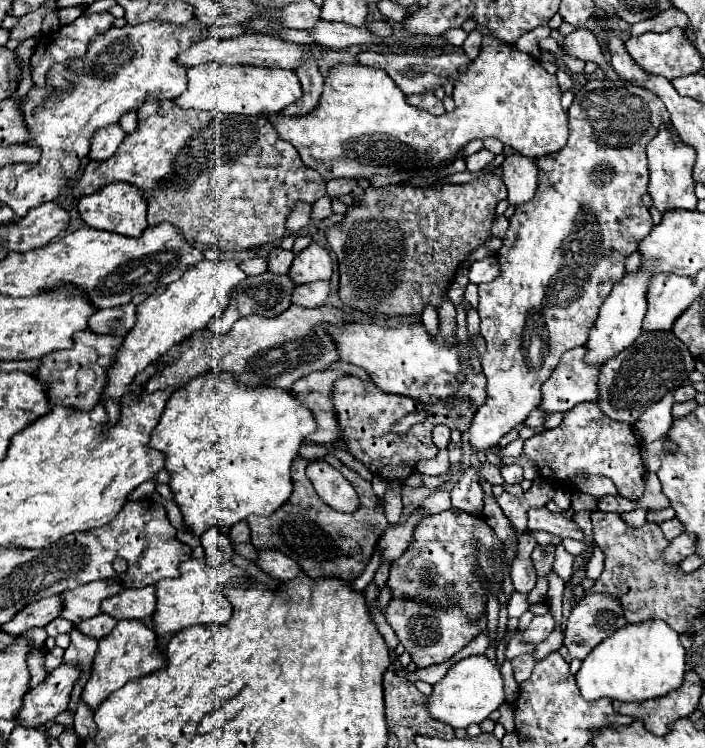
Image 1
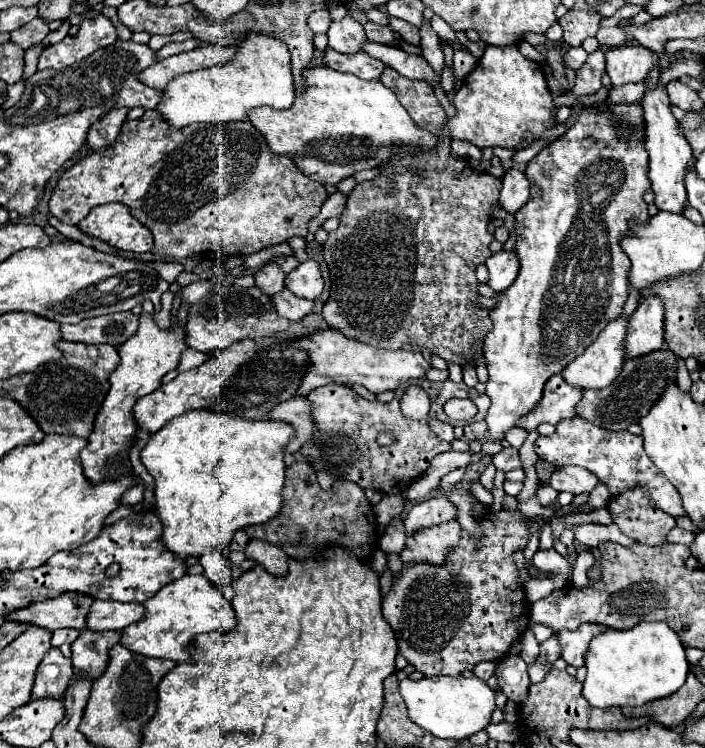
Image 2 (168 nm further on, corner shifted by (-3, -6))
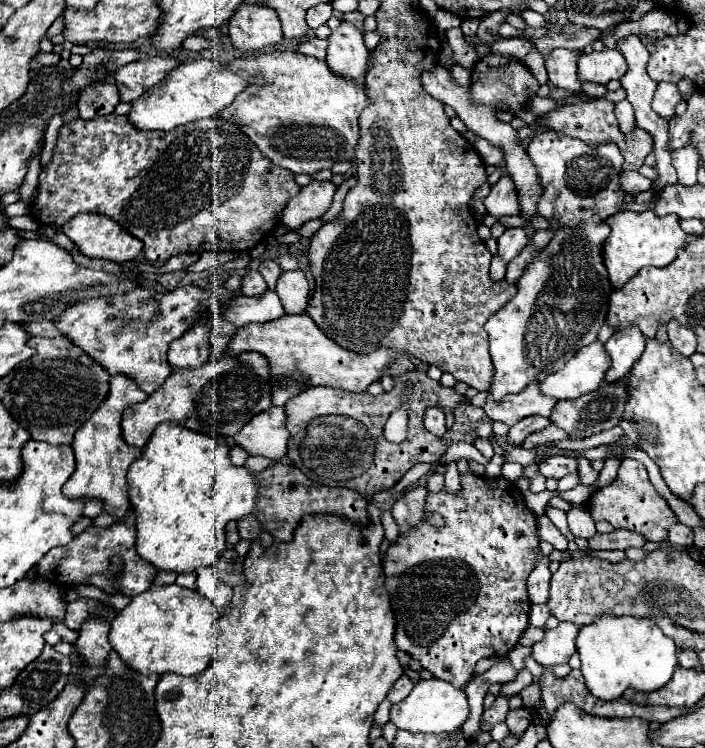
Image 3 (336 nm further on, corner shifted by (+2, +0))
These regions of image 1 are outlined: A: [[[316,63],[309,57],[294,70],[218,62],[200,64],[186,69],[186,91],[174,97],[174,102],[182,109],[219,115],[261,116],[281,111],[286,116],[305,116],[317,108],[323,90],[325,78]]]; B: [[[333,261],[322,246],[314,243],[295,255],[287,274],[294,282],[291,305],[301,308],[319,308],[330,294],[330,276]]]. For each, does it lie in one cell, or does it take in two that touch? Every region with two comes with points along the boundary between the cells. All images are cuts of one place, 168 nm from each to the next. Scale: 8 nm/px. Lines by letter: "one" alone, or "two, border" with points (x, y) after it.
A: two, border (293, 70), (301, 89), (301, 95), (280, 110)
B: two, border (329, 281), (319, 280), (295, 285)

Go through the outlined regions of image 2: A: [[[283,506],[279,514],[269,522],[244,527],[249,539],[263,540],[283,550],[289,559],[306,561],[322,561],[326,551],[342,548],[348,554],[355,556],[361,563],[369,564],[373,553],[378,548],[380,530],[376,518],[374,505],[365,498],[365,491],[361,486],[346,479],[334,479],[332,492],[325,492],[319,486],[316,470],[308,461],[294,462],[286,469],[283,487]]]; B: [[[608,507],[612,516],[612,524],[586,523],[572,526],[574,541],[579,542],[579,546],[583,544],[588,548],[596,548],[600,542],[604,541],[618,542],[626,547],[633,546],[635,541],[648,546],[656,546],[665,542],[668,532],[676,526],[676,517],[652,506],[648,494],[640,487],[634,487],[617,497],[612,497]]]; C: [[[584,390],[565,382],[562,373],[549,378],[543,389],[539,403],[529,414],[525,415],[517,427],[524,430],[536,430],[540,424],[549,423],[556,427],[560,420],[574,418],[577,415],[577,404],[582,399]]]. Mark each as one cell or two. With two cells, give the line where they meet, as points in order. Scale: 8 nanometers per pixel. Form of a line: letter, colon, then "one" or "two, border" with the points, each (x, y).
A: one
B: two, border (612, 523), (624, 532), (634, 541)
C: one

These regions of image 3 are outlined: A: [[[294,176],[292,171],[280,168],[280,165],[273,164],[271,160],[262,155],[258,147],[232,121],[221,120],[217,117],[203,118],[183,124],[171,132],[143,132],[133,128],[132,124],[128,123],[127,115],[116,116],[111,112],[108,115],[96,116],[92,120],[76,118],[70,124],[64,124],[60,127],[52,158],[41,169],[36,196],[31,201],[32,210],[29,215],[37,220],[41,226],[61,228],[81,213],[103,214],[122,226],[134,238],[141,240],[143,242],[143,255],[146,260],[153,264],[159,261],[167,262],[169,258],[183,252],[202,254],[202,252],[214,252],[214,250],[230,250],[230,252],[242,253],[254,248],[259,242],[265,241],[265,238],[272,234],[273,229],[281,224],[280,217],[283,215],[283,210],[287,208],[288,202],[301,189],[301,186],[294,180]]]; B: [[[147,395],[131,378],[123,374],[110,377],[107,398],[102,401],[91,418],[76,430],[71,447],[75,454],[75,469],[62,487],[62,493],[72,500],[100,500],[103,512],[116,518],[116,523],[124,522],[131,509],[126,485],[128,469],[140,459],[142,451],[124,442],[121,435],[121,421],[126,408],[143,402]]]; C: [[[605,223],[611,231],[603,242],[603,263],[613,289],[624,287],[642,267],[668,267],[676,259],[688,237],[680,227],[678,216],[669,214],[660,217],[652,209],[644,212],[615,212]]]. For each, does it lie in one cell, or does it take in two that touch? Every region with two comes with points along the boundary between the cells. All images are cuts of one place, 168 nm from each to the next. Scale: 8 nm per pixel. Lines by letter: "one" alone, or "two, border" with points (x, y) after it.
A: one
B: one
C: one

